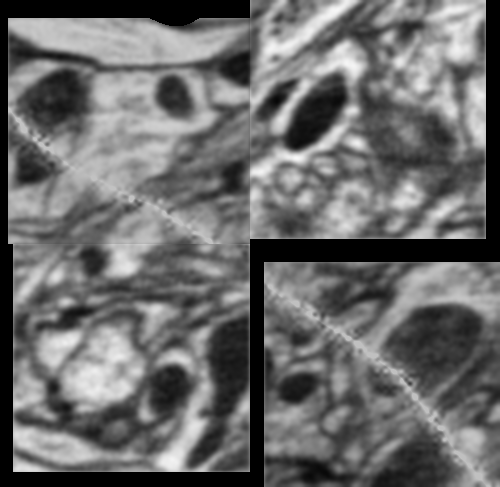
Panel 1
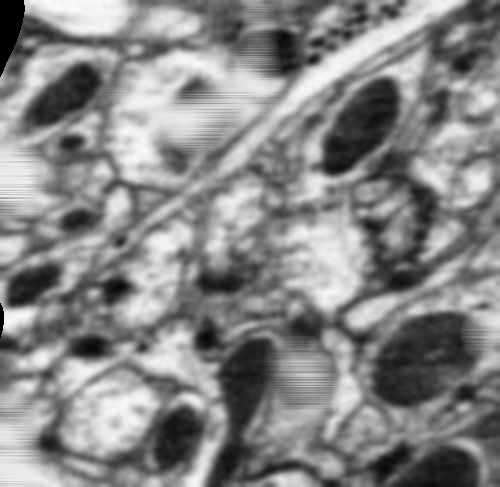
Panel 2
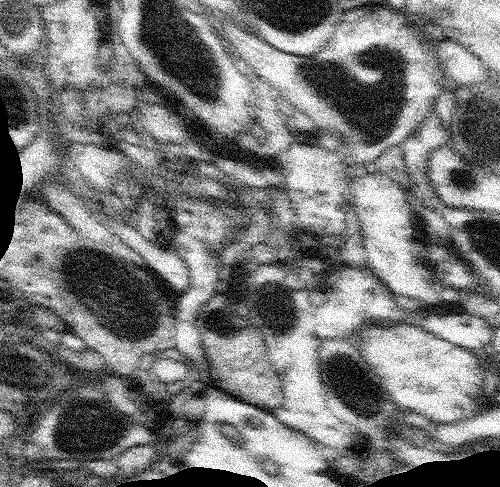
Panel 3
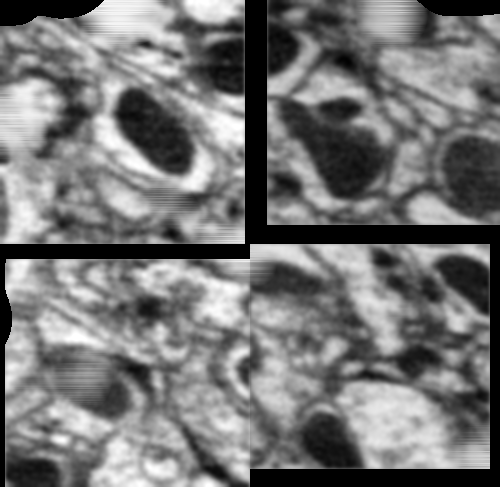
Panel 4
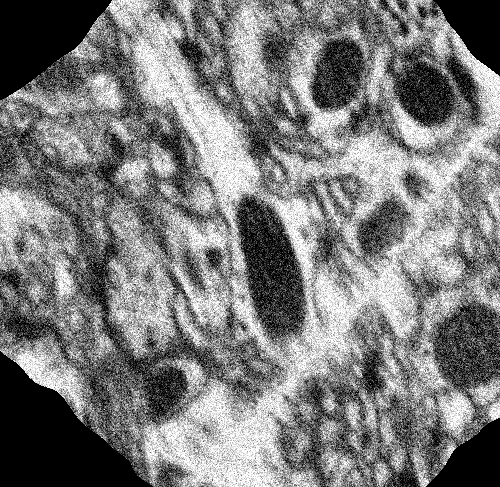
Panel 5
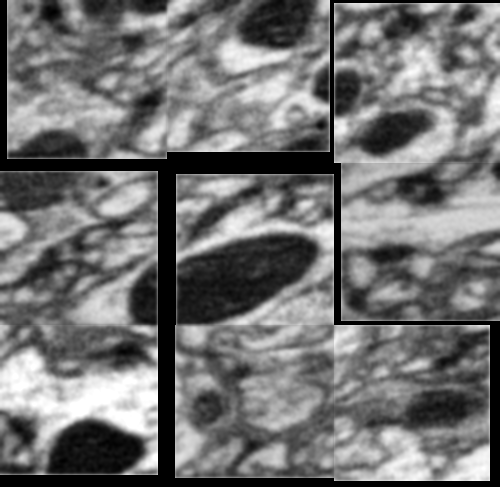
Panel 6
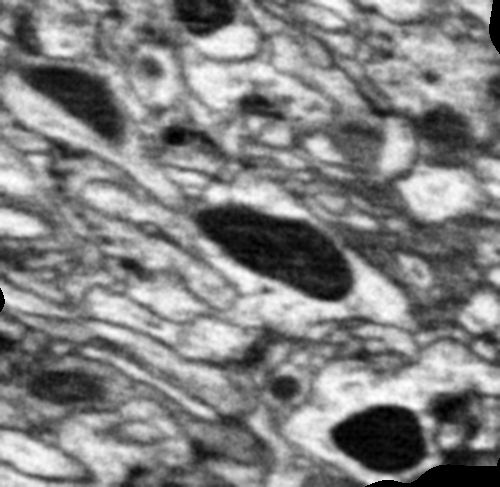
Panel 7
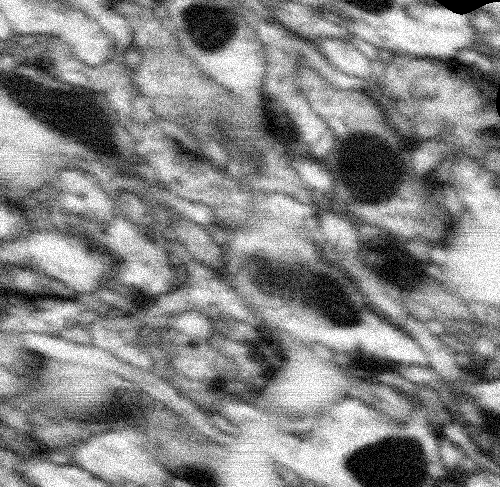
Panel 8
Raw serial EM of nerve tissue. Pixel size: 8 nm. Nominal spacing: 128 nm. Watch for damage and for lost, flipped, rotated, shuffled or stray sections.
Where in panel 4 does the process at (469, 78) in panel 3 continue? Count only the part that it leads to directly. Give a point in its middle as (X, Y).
(440, 117)

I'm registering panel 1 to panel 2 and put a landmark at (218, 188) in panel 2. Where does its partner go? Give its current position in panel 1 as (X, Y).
(198, 187)

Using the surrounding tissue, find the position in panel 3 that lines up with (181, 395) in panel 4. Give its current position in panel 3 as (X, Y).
(195, 314)

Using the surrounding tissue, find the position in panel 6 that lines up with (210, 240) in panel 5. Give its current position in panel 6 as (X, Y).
(296, 323)

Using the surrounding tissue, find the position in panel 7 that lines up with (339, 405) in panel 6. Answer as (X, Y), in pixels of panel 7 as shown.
(140, 383)

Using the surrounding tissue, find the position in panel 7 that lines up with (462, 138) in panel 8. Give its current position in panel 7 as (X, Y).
(451, 108)

